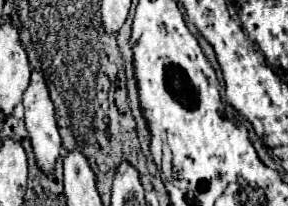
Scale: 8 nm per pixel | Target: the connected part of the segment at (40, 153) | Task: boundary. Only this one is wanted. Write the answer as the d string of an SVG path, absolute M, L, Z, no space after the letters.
M37 71L31 75L31 85L23 95L23 107L35 163L45 175L51 175L61 151L61 137L53 117L53 105L49 103L49 93L45 91L45 83L41 83Z

